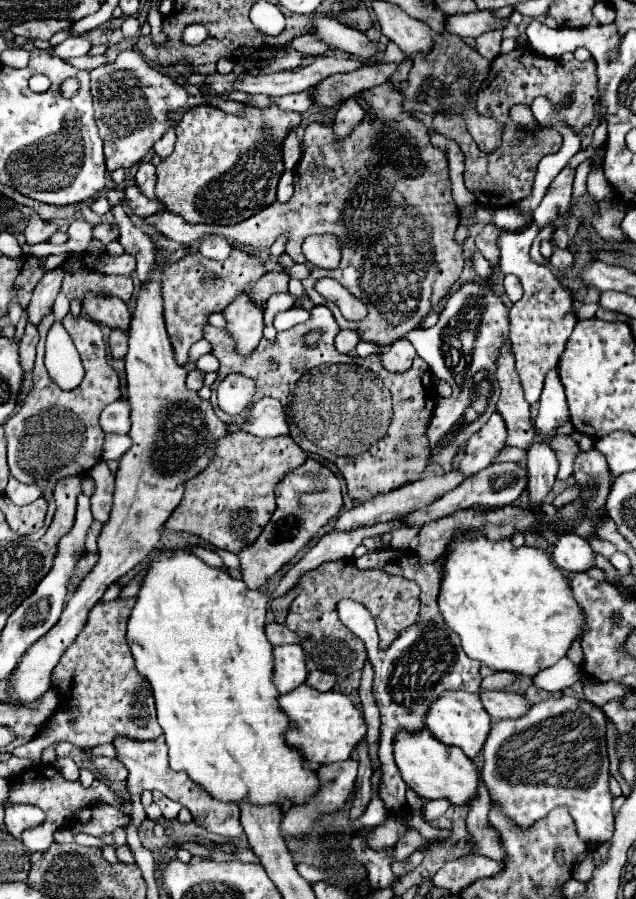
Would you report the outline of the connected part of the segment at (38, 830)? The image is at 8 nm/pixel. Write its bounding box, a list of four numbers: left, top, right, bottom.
[8,765,126,851]

